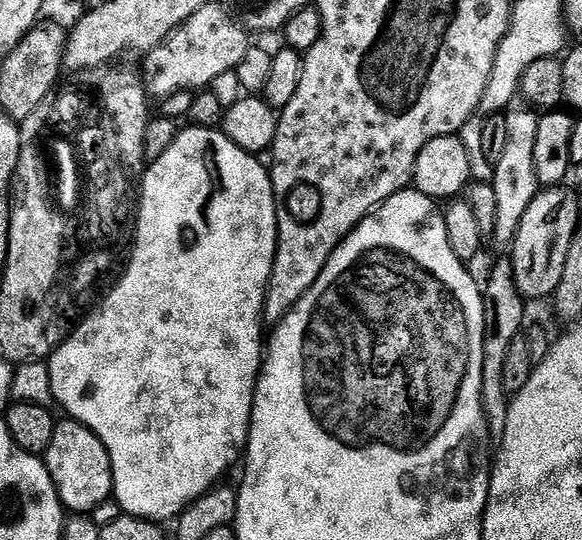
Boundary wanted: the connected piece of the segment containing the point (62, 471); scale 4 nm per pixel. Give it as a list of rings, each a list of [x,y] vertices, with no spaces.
[[[72,420],[58,421],[53,428],[53,439],[49,449],[43,455],[45,467],[49,469],[49,478],[53,482],[53,489],[62,507],[66,506],[69,512],[78,515],[88,515],[96,506],[110,501],[113,493],[112,468],[109,453],[103,443],[92,434],[86,426]]]

